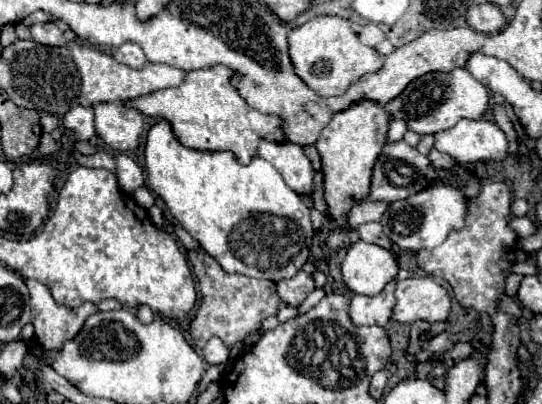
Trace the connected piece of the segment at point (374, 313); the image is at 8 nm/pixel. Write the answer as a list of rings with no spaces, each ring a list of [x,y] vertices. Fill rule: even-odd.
[[[396,279],[390,281],[382,293],[374,297],[364,297],[364,295],[354,295],[352,305],[350,305],[350,319],[356,325],[386,325],[392,317],[392,309],[396,305],[394,299],[394,289],[396,289]]]

